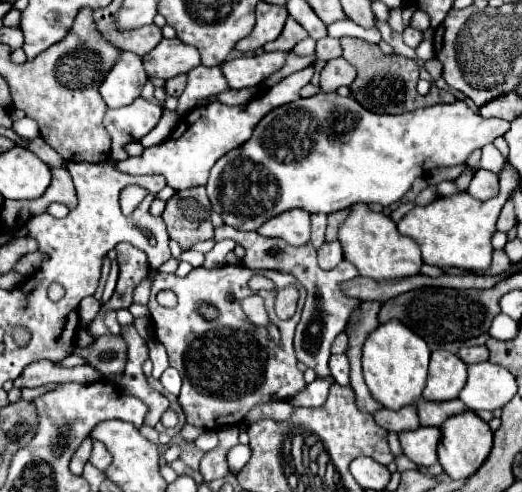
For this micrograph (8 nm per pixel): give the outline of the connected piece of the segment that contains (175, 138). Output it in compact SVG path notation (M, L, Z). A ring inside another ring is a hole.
M309 65L301 71L295 71L295 73L287 75L283 81L279 81L277 85L273 85L269 91L265 91L261 95L261 99L259 97L251 99L249 103L239 105L239 107L229 107L229 105L215 101L215 103L209 103L209 107L195 109L175 127L175 131L171 133L171 137L165 143L145 149L141 157L129 157L127 161L117 163L115 169L121 173L127 173L127 175L163 175L167 185L177 191L205 185L209 179L209 171L217 163L217 159L221 159L231 149L243 145L251 137L257 123L269 111L277 109L279 105L297 101L299 89L311 81L313 73L315 73L313 65ZM199 111L203 111L203 113L199 115Z

